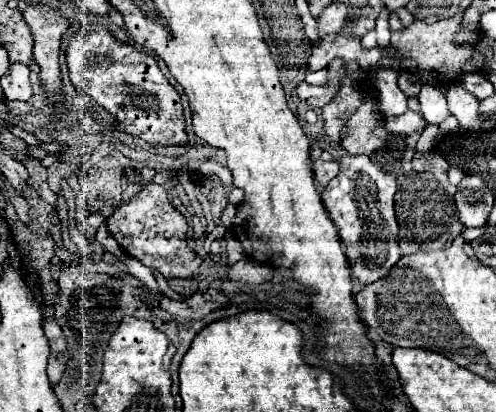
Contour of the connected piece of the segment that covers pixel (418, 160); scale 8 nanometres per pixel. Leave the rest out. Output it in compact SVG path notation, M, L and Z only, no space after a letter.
M434 153L416 155L416 157L412 159L412 165L414 165L416 171L430 171L430 173L444 185L444 189L448 191L448 195L454 195L454 193L456 193L456 187L452 187L452 185L448 183L448 163L446 163L442 157L438 157L438 155L434 155Z

